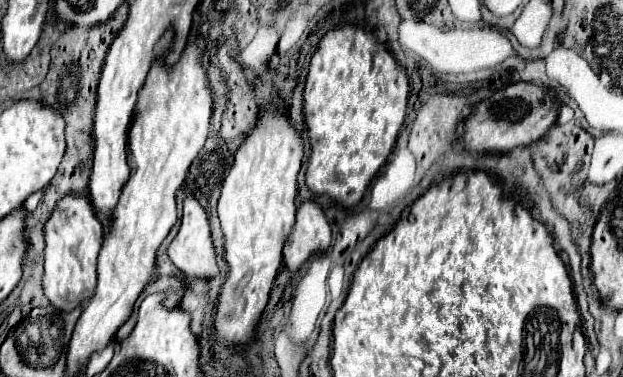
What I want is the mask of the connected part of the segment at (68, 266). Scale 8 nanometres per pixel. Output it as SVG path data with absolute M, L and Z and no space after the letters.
M67 194L61 198L45 222L45 274L43 290L57 310L73 310L87 302L95 292L97 282L97 254L103 244L103 226L93 214L87 196Z

